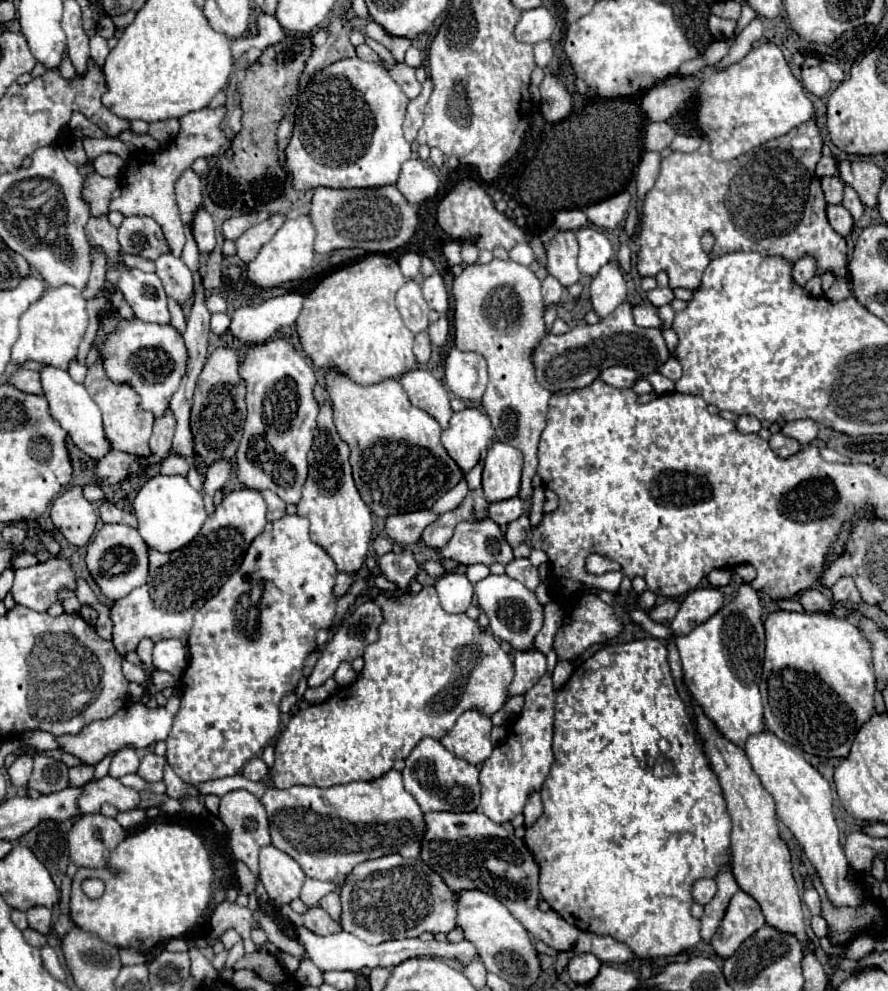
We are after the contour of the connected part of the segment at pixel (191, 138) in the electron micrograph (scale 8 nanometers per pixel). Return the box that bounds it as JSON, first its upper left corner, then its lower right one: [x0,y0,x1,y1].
[109,105,227,257]

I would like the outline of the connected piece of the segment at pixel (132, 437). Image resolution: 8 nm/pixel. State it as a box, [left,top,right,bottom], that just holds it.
[83,359,155,457]

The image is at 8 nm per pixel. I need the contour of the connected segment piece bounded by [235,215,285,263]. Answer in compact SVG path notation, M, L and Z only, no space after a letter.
M271 215L267 221L253 225L251 229L247 229L237 241L237 255L243 263L249 263L255 259L255 255L259 253L259 249L277 233L277 229L283 225L285 215Z

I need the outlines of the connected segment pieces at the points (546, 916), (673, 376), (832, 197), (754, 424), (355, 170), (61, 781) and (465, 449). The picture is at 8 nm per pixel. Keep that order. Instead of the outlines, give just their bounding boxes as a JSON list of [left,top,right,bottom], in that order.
[[421,811,577,951],[659,357,681,381],[821,175,845,203],[737,415,761,433],[287,57,411,191],[27,755,69,793],[441,407,495,473]]

